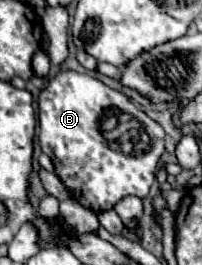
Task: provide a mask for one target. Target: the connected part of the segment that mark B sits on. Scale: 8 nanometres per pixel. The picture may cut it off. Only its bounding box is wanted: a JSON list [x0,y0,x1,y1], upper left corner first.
[39,70,165,214]

